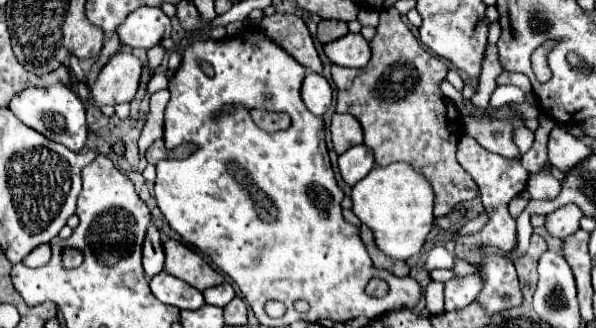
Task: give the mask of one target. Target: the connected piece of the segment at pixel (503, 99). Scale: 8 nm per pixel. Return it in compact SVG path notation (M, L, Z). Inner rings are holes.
M502 85L502 87L496 87L496 91L492 93L490 98L490 106L492 108L498 108L504 104L509 103L529 103L537 105L537 99L534 97L534 93L524 93L522 89L514 87L514 85Z

